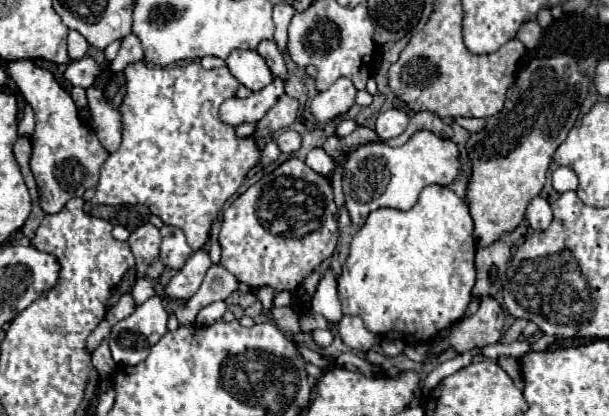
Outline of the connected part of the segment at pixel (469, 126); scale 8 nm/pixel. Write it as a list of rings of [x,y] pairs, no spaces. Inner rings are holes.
[[[457,118],[455,122],[463,126],[467,132],[479,132],[485,126],[485,120],[477,120],[477,118]]]

